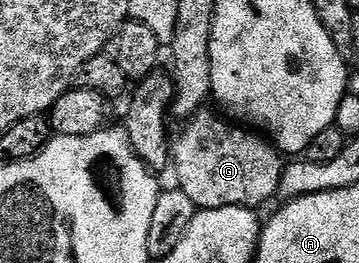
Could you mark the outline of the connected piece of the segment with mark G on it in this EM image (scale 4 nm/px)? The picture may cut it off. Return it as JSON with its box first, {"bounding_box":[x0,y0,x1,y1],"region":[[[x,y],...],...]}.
{"bounding_box":[170,109,285,211],"region":[[[204,109],[181,126],[184,128],[180,136],[175,136],[171,144],[170,163],[174,169],[176,166],[175,182],[202,211],[223,207],[260,209],[263,203],[279,196],[285,156],[263,134],[224,119]]]}

